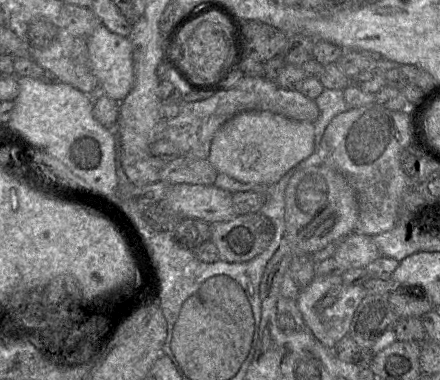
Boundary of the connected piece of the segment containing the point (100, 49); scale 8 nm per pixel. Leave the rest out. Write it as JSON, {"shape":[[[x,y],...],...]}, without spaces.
{"shape":[[[102,23],[87,40],[89,65],[99,81],[99,92],[121,102],[130,93],[134,80],[133,52],[129,38],[111,32]]]}

